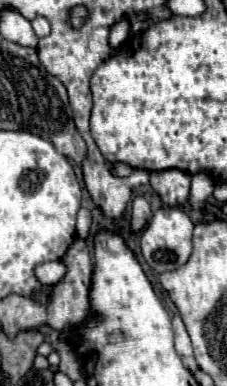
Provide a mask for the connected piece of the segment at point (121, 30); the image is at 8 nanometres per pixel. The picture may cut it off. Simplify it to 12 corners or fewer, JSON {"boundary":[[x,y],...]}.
{"boundary":[[130,18],[110,28],[110,46],[118,48],[130,36]]}

